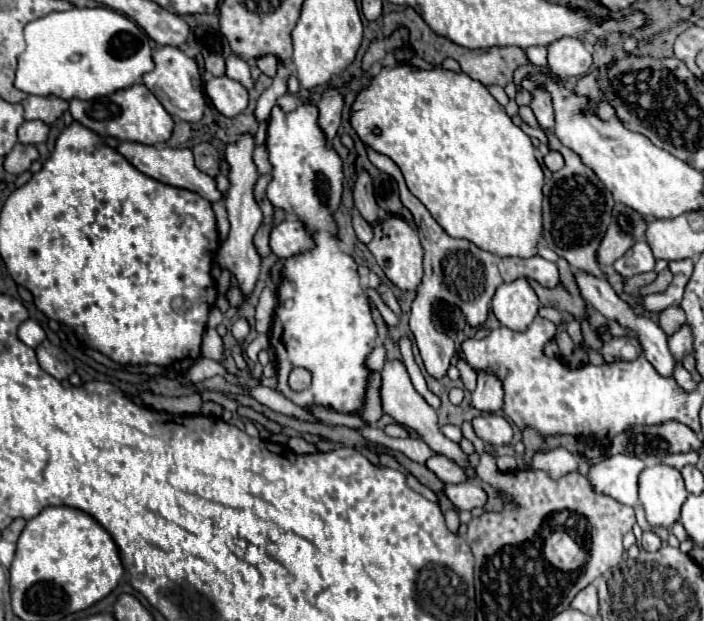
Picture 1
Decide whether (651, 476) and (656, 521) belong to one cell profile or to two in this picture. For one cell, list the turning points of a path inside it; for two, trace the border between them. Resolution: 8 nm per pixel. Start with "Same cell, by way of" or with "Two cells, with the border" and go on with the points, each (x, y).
Same cell, by way of (655, 499)

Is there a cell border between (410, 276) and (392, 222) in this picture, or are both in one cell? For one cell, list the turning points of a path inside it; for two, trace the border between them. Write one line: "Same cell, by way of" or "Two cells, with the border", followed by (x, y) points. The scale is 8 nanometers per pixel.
Same cell, by way of (407, 235)

